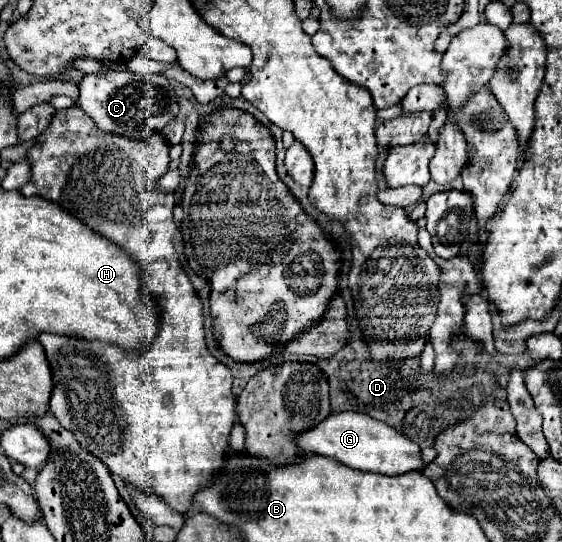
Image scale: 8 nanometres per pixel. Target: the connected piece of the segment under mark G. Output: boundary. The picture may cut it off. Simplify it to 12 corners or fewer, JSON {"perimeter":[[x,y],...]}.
{"perimeter":[[331,413],[299,447],[389,477],[421,447],[363,413]]}

